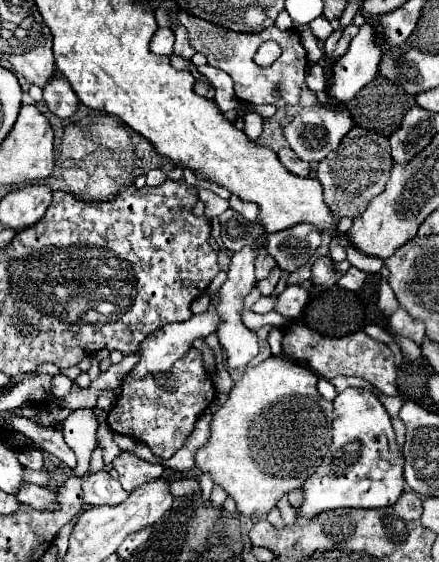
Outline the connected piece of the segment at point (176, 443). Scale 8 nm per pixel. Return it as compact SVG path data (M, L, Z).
M193 347L179 361L175 361L167 375L158 373L148 375L145 379L126 377L122 382L115 407L109 413L109 427L119 435L143 441L161 459L169 459L185 445L197 417L211 405L215 397L213 383L207 379L203 369L201 353Z

